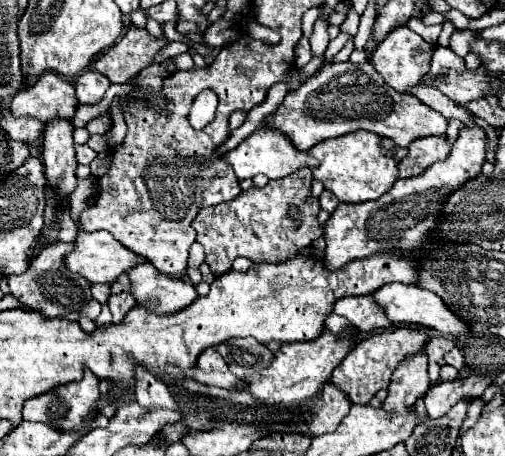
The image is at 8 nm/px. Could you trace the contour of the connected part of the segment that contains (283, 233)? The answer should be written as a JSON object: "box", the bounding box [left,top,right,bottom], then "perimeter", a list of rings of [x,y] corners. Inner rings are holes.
{"box":[192,167,320,277],"perimeter":[[[302,167],[284,179],[268,181],[266,187],[252,187],[250,191],[242,191],[234,201],[214,207],[202,207],[192,221],[192,227],[196,229],[196,241],[206,251],[206,263],[210,271],[216,277],[224,275],[232,267],[236,257],[246,257],[254,263],[282,263],[288,261],[292,255],[298,255],[302,249],[310,247],[310,243],[320,237],[320,225],[316,221],[320,205],[318,199],[310,199],[310,187],[312,171],[308,167]]]}

